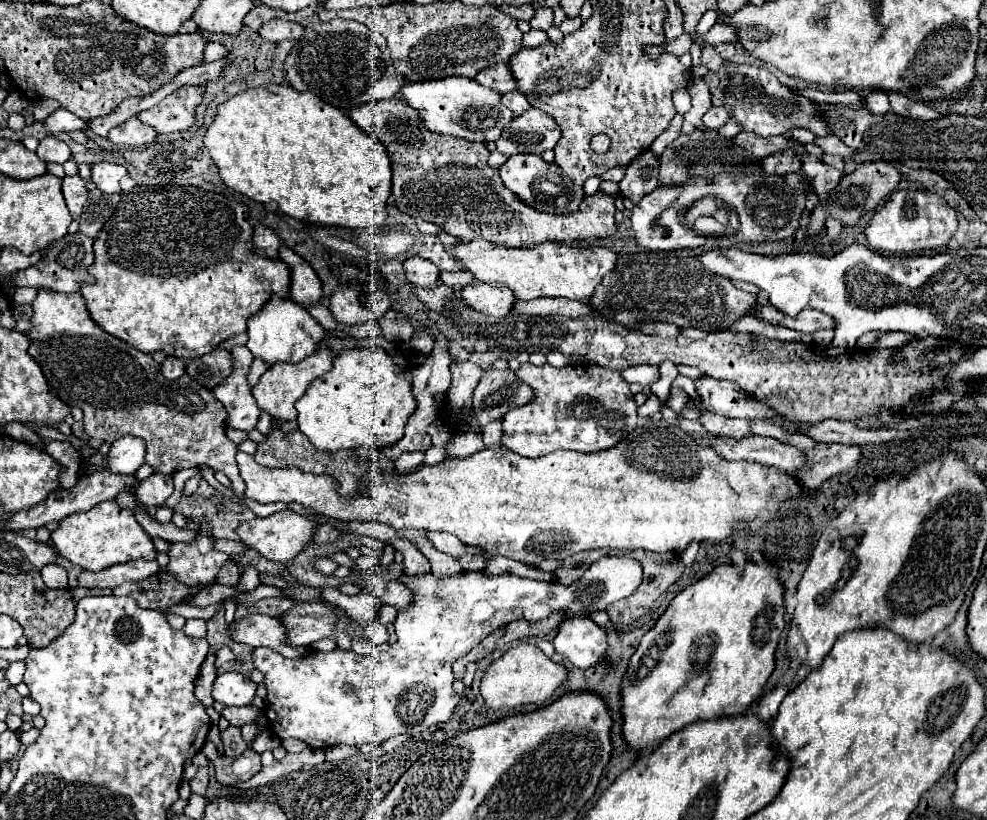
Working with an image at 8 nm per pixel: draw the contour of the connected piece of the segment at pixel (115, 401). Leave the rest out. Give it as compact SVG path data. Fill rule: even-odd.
M37 291L37 297L31 303L33 317L31 317L31 329L27 331L29 337L29 355L39 363L43 375L47 381L57 389L59 397L69 403L83 409L83 423L85 433L93 439L113 443L123 435L137 435L143 437L149 445L149 457L145 459L155 471L159 473L175 473L181 469L191 469L197 465L209 465L215 471L223 471L235 489L235 495L259 517L269 517L281 509L285 509L285 503L259 503L259 501L247 501L243 497L245 481L239 475L239 467L235 461L237 445L225 435L225 407L221 401L215 399L215 395L209 389L203 389L197 381L183 375L177 381L165 381L159 373L159 365L153 361L151 355L141 353L133 349L131 345L115 339L113 335L105 333L99 325L93 323L89 317L89 311L85 307L85 299L81 293L71 295L59 295L55 291Z

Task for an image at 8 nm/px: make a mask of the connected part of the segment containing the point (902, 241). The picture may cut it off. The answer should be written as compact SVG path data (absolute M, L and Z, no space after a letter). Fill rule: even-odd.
M899 189L889 201L873 215L869 225L865 227L865 237L869 245L877 251L889 251L891 255L911 255L923 249L943 247L953 233L957 231L955 211L947 205L947 201L931 191L919 189Z

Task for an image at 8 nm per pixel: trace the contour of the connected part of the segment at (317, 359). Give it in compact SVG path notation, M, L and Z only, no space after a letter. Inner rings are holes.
M319 343L317 351L309 357L305 357L299 363L279 363L279 365L271 365L267 369L267 373L259 379L259 383L253 387L253 397L257 399L259 409L267 411L271 417L277 417L281 421L293 421L297 417L295 411L295 401L305 393L305 389L309 387L311 381L315 381L317 377L321 377L323 373L333 369L333 355L331 349L325 343Z

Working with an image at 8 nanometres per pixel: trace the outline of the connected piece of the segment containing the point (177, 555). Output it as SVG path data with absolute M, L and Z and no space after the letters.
M201 523L199 535L193 543L175 543L169 551L169 571L177 575L185 585L199 585L215 581L217 571L229 559L213 547L213 533L209 523Z

